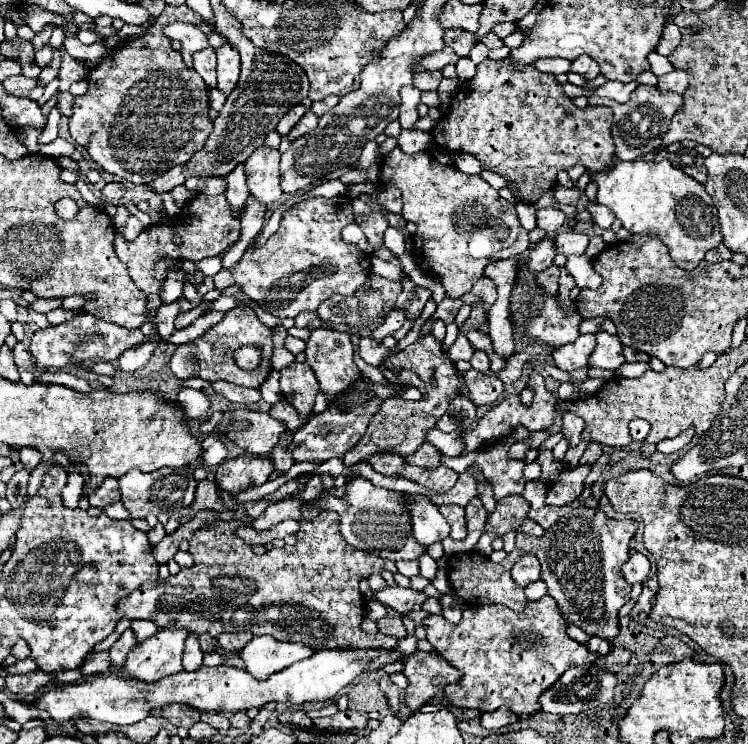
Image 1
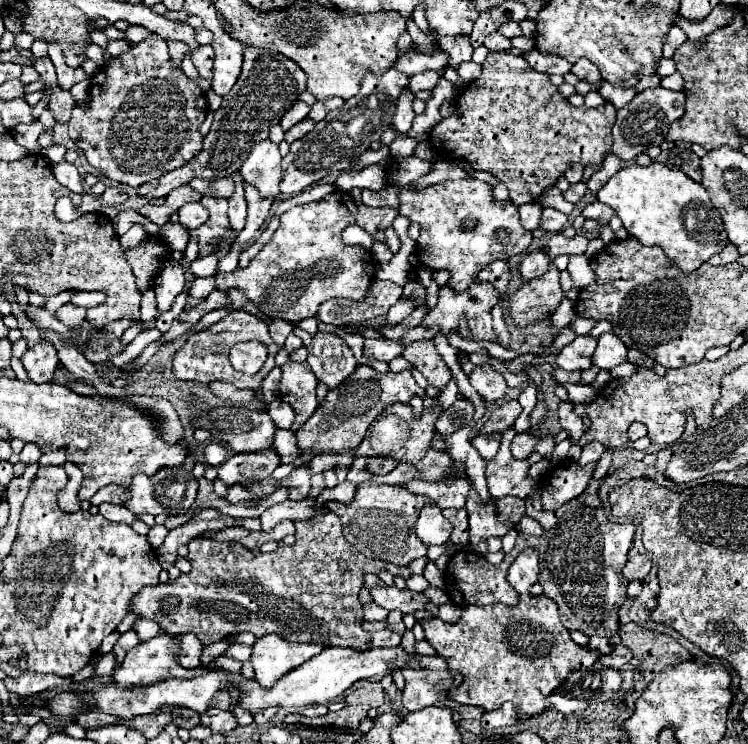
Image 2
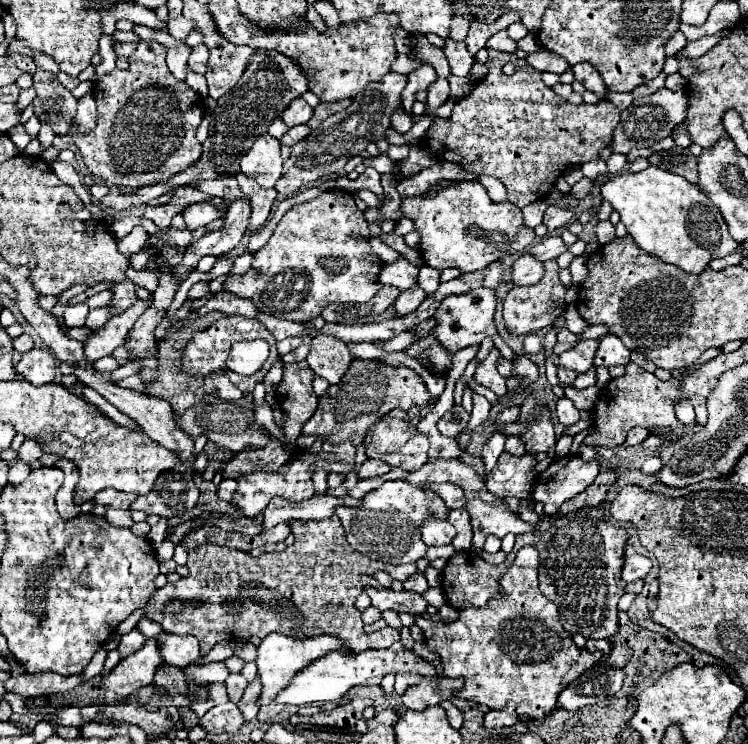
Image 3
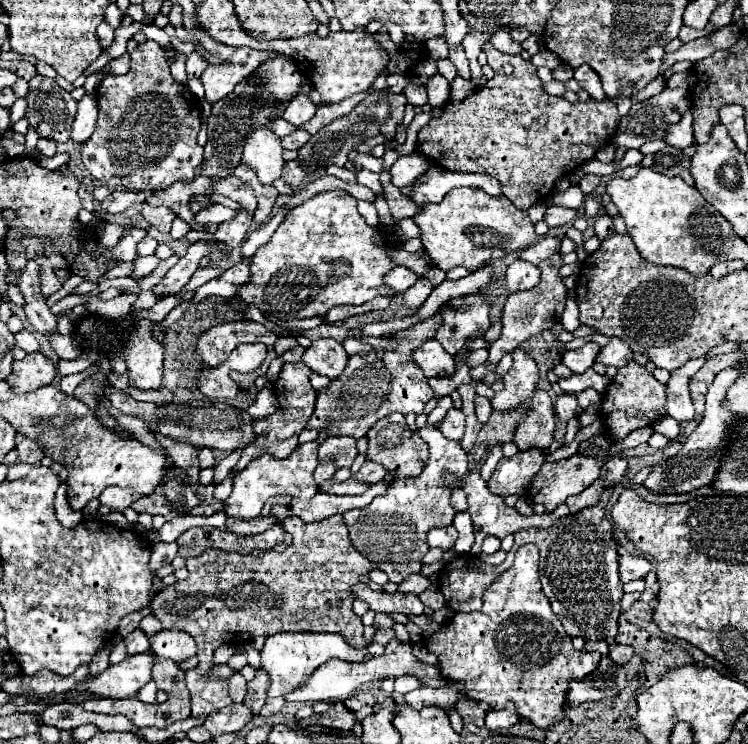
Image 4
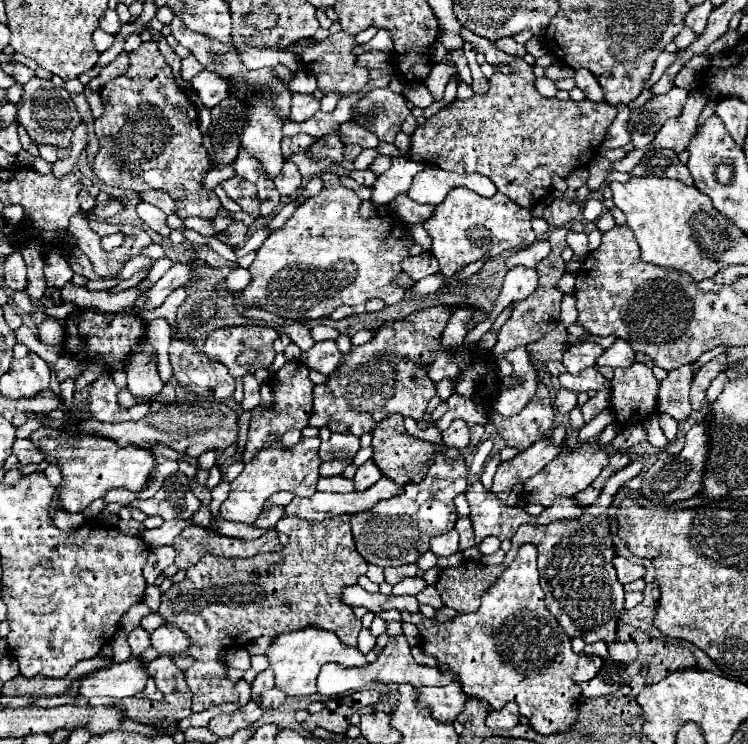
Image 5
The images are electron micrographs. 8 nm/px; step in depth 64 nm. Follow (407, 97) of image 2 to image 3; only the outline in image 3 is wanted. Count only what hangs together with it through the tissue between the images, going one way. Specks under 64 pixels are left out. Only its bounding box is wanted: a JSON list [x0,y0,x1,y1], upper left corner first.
[392,108,412,134]

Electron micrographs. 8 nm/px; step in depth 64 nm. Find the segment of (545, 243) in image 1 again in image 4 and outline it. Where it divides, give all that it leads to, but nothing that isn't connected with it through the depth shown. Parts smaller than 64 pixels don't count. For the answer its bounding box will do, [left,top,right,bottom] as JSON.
[506,260,540,292]

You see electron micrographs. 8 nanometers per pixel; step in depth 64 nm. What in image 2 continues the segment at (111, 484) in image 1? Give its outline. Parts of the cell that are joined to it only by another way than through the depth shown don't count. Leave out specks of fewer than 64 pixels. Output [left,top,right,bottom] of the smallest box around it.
[90,484,128,506]

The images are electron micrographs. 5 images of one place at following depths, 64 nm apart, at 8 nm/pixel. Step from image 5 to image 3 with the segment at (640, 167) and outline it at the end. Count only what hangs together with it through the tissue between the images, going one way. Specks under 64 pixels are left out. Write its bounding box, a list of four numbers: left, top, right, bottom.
[648,146,698,184]

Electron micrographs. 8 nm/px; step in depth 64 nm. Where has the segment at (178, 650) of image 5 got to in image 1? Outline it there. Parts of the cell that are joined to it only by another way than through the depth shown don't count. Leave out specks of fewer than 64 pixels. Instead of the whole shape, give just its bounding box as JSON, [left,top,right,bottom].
[182,634,203,671]

